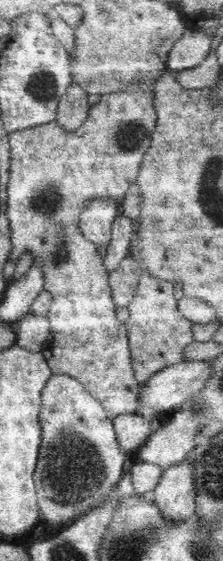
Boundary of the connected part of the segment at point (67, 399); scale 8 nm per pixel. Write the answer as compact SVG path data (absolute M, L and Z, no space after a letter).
M53 374L43 388L40 402L39 421L43 439L38 455L39 461L34 471L34 484L37 488L41 523L45 527L55 527L100 507L102 501L114 492L122 478L125 453L119 447L113 420L107 415L105 408L74 377Z

